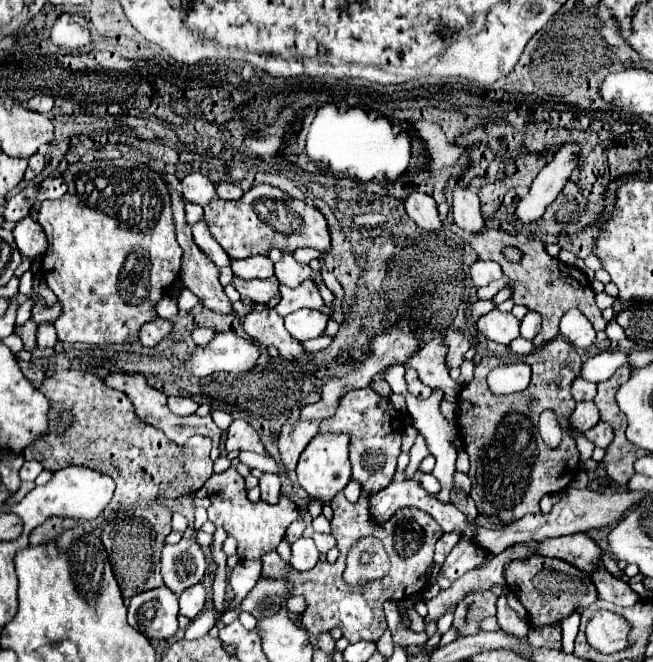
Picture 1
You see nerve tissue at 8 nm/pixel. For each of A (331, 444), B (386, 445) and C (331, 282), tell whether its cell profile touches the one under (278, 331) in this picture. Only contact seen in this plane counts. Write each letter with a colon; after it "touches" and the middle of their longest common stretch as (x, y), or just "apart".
A: apart
B: apart
C: apart

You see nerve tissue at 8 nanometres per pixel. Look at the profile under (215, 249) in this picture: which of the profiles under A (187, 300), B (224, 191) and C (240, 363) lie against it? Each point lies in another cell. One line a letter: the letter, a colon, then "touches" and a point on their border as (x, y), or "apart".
A: apart
B: apart
C: apart

